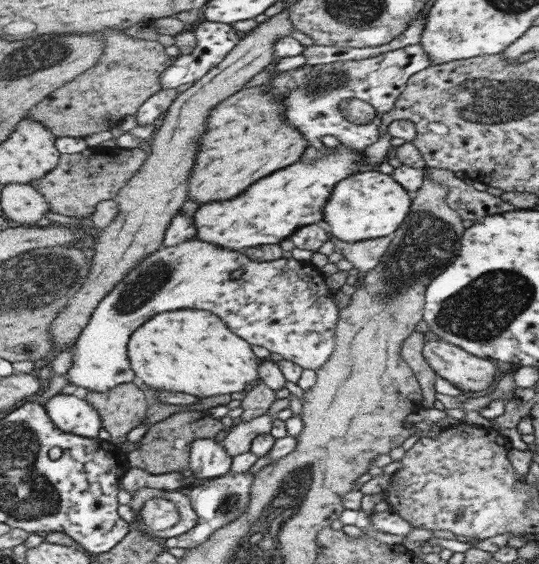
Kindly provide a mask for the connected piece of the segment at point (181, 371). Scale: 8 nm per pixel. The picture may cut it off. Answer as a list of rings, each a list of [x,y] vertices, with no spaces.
[[[171,311],[167,315],[157,315],[147,327],[135,331],[128,351],[137,375],[155,391],[179,391],[197,397],[213,397],[245,391],[247,385],[260,382],[259,367],[261,361],[253,353],[253,347],[246,339],[241,338],[228,326],[224,319],[219,319],[212,311]]]

